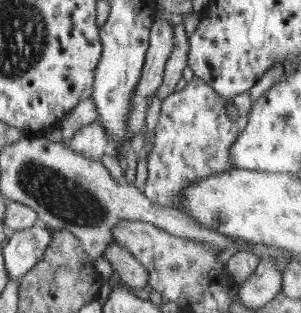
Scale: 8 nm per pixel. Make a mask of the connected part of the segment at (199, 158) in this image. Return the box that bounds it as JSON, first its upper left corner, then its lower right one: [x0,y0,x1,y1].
[143,76,250,210]

